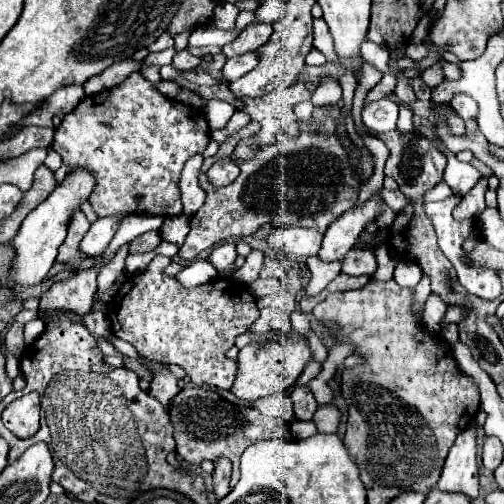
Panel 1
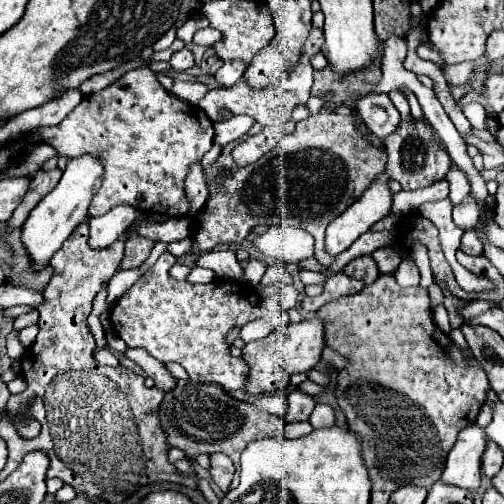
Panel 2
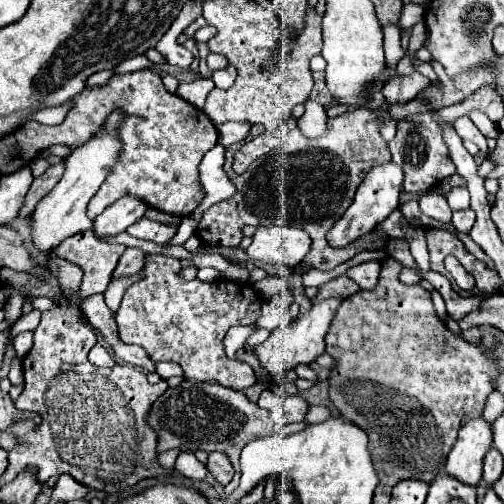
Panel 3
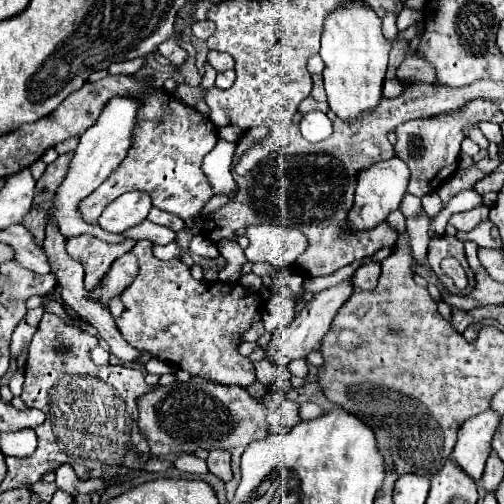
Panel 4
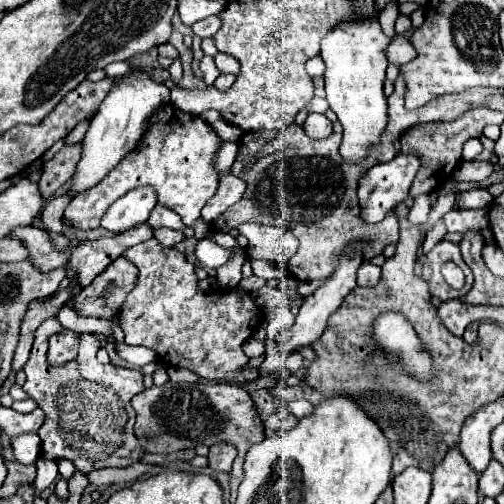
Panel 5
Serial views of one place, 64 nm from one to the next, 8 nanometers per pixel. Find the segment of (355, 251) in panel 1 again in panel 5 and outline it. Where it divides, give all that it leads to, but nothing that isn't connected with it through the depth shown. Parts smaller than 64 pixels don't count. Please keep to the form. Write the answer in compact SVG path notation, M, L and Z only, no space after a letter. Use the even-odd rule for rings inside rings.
M362 264L358 268L358 286L376 286L380 280L380 266L374 264Z

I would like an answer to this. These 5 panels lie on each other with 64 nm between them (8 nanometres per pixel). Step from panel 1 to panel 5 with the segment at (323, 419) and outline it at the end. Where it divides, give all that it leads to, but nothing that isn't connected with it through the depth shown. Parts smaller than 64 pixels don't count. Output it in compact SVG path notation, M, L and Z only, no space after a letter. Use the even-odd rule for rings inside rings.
M294 400L294 402L288 402L288 408L294 412L294 416L300 418L306 418L314 412L314 406L308 402L308 400Z

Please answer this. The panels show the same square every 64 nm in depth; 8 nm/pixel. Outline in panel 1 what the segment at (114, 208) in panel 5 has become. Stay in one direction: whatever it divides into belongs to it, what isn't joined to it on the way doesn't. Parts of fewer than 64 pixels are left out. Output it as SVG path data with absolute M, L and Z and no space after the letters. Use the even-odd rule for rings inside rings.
M116 216L100 218L98 222L94 222L78 246L80 254L82 256L102 254L106 250L106 246L110 244L110 240L118 228L118 222L120 222L120 218L116 218Z

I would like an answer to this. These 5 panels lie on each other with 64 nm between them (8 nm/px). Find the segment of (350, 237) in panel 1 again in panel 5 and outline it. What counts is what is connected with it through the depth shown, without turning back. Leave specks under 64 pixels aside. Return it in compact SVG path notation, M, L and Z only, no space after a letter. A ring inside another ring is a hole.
M396 156L390 162L384 164L376 164L372 166L358 182L358 204L360 204L360 216L366 224L376 224L380 220L384 220L384 216L394 210L404 198L408 198L408 190L410 184L418 172L420 162L416 160L416 156Z

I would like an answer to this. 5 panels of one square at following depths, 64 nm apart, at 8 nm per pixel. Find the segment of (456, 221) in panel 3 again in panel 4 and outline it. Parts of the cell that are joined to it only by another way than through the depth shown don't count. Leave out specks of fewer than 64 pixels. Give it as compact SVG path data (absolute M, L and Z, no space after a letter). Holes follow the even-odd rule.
M476 206L468 212L460 212L460 214L452 214L450 218L450 224L456 226L456 230L462 230L462 232L468 232L472 230L480 220L488 218L488 206Z

